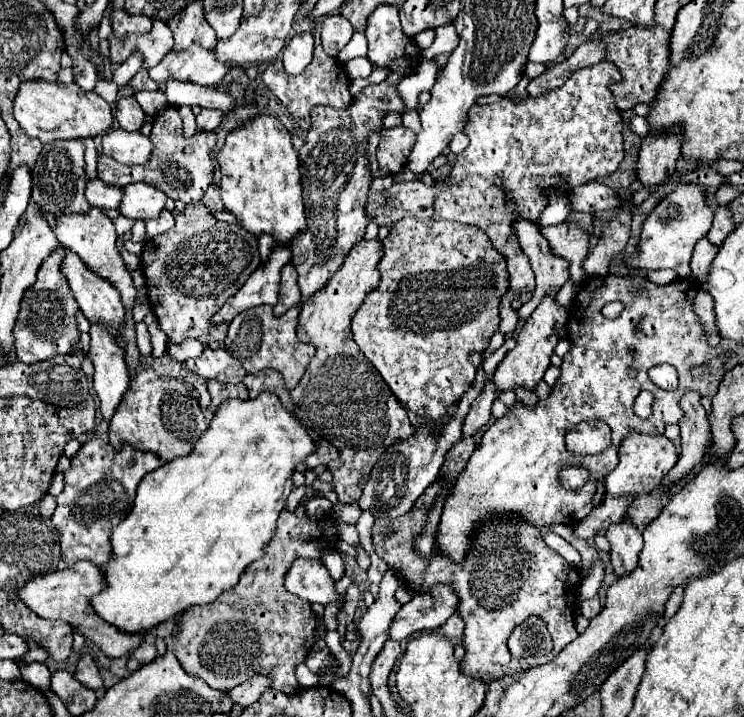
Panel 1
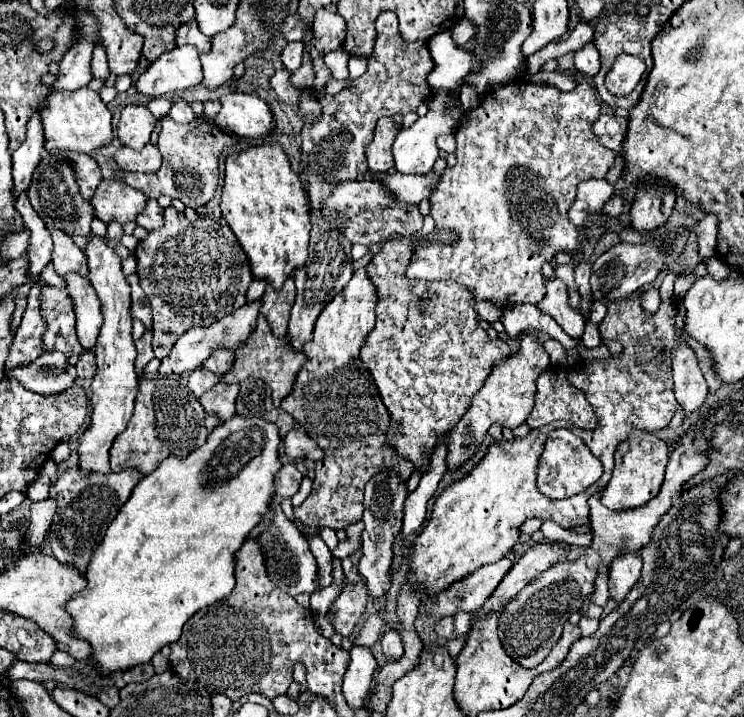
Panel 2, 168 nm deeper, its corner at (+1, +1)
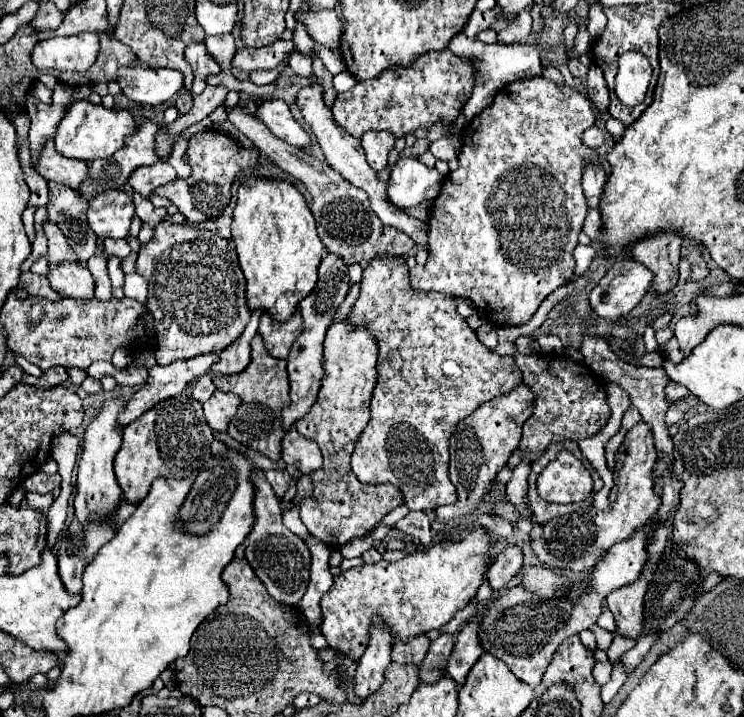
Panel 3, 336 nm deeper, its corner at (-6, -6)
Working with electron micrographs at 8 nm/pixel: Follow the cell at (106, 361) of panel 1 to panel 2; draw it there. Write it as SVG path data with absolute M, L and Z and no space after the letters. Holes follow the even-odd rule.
M69 272L65 276L65 288L67 296L71 298L75 306L75 318L77 318L77 336L83 348L91 352L97 344L99 328L103 326L103 314L99 298L95 296L95 290L91 288L91 282L85 276L79 276L75 272Z

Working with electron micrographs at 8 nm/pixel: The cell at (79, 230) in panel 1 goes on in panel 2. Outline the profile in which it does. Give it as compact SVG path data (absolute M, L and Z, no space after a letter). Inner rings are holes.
M91 236L91 242L85 248L85 256L89 262L89 280L101 300L101 310L105 322L101 326L95 358L97 358L97 374L91 384L91 424L79 438L77 454L79 454L79 470L83 474L91 472L111 472L109 468L109 448L113 440L127 428L133 404L137 396L137 372L135 372L135 342L131 338L131 298L129 298L129 284L121 270L121 258L113 252L111 246L105 244L105 238Z

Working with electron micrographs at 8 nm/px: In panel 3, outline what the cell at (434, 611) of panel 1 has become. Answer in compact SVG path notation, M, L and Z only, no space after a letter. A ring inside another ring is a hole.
M508 547L490 565L490 587L492 591L502 591L522 569L522 551L518 547Z

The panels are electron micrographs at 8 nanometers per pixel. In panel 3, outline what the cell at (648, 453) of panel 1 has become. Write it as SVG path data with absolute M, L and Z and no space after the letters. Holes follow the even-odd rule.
M642 421L632 427L624 441L624 451L616 451L616 467L614 467L614 487L612 487L612 511L598 511L588 507L586 511L574 511L574 515L564 515L562 519L554 519L554 523L544 525L544 537L532 541L532 547L538 559L550 567L570 569L576 573L584 573L596 565L596 561L606 553L614 543L630 537L638 527L650 523L656 517L660 495L654 491L652 469L656 465L656 447L650 435L650 427Z

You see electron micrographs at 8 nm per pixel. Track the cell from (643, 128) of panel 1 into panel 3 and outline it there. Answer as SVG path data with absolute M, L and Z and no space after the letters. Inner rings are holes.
M596 125L590 127L590 129L582 135L582 139L584 139L584 143L586 143L588 147L592 147L592 149L598 149L598 147L606 145L606 133L604 133L602 129L598 129Z

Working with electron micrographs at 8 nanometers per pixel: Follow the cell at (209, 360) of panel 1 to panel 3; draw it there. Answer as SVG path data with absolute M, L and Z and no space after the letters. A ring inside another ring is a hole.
M250 319L244 335L236 339L234 345L226 347L226 351L220 353L220 361L214 363L212 373L214 375L234 375L242 373L250 363L250 341L258 331L258 319Z

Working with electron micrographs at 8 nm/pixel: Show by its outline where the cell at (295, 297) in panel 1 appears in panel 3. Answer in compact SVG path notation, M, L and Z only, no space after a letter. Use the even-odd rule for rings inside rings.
M296 311L288 321L278 323L272 319L272 315L262 313L260 317L260 333L264 335L264 343L270 351L270 355L278 359L286 359L290 353L290 347L294 339L298 337L298 331L302 331L302 317L300 311Z

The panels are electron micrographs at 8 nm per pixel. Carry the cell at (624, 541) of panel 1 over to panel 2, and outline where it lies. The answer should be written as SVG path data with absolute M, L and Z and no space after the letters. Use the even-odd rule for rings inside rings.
M623 554L611 564L609 572L609 594L613 600L621 602L627 592L635 586L641 576L641 556L639 554Z

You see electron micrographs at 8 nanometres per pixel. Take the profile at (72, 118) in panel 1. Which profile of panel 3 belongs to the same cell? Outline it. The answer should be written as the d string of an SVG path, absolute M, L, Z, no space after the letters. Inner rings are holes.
M82 99L82 101L76 101L70 105L70 109L66 111L64 119L58 125L58 133L56 133L54 141L56 141L56 149L64 157L82 159L82 161L108 159L124 145L124 137L134 133L134 127L136 127L136 123L128 111L106 109L104 105L94 105L88 99Z

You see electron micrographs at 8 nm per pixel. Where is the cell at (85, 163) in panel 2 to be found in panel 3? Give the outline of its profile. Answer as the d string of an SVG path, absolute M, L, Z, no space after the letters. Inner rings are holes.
M54 141L46 143L36 171L44 179L62 183L70 189L78 189L88 179L88 165L80 159L68 159L64 155L60 155L58 149L54 147Z

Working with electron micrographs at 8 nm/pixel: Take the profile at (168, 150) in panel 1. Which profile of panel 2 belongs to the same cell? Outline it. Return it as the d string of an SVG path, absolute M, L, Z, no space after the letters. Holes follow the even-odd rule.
M169 116L163 118L163 130L159 134L159 152L163 156L163 166L155 174L123 174L127 184L147 196L161 196L167 194L171 198L179 198L189 208L199 208L207 204L217 188L217 174L219 174L219 156L229 144L229 134L225 134L217 124L207 122L203 118L195 118L189 124L177 124Z

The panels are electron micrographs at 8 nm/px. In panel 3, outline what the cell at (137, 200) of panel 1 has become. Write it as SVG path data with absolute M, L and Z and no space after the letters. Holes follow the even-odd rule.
M110 189L96 195L88 207L88 225L98 237L126 237L136 205L124 189Z

